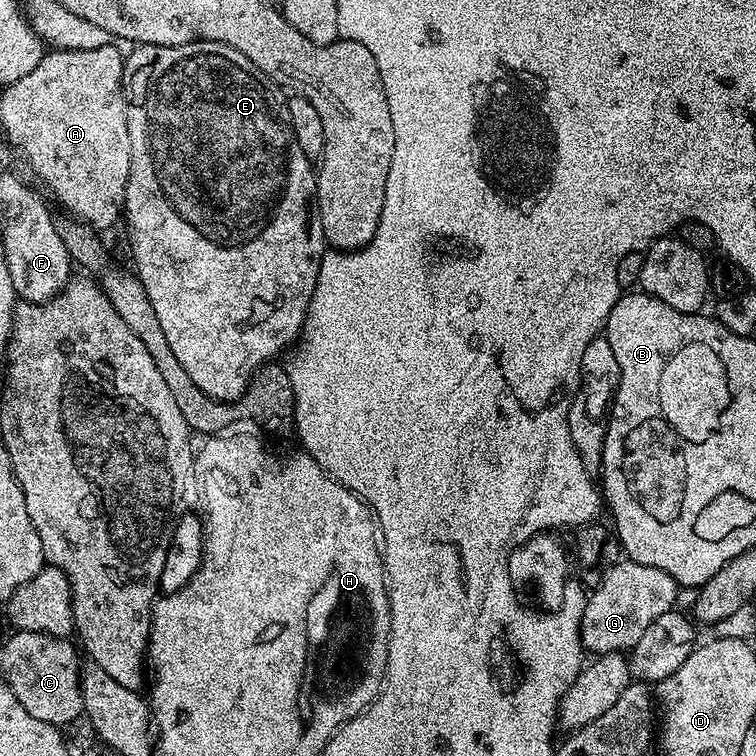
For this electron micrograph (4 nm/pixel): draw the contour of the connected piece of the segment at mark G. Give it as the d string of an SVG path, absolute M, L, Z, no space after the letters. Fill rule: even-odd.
M627 558L621 559L620 563L610 566L610 570L604 572L602 582L597 588L591 589L584 605L584 617L580 620L580 642L585 649L592 654L603 654L605 652L620 652L631 650L646 634L650 622L654 618L662 618L662 614L673 611L677 607L676 592L678 585L666 570L658 570L654 566L642 566L638 562Z

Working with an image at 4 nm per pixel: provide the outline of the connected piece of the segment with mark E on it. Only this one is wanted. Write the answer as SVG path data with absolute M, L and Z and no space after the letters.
M195 40L182 46L137 44L131 50L133 52L127 53L124 62L124 105L132 157L122 216L125 221L128 219L132 260L136 263L134 272L146 290L146 298L150 298L150 306L154 306L154 314L166 334L166 342L170 342L170 351L174 358L178 358L182 370L190 374L190 382L194 382L194 386L198 386L198 390L210 398L235 402L244 395L257 370L263 364L275 361L279 352L287 353L300 339L300 331L304 329L304 319L326 251L320 213L314 207L314 164L306 158L306 154L302 154L302 146L298 146L281 89L238 49L222 42Z

